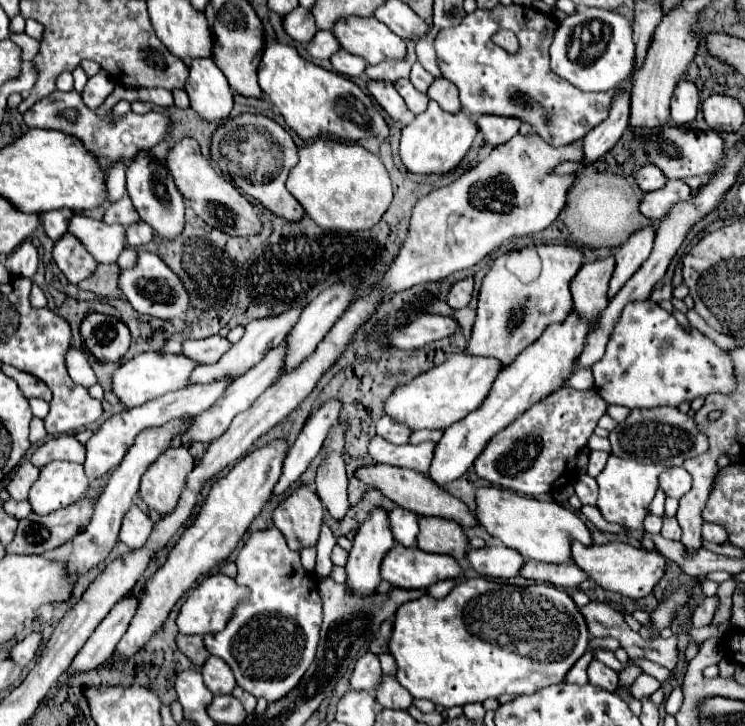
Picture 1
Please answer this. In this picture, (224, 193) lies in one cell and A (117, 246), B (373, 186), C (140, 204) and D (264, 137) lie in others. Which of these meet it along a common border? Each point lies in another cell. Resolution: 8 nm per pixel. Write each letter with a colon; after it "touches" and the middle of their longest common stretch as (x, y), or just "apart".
A: apart
B: apart
C: touches (174, 182)
D: touches (227, 178)

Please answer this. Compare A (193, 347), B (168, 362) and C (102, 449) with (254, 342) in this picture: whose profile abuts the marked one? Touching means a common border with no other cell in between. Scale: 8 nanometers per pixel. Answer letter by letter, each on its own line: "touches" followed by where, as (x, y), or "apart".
A: touches (220, 358)
B: touches (191, 373)
C: touches (215, 379)

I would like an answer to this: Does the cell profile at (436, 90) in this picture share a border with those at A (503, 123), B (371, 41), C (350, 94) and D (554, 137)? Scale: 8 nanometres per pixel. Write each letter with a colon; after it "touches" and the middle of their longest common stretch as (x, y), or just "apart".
A: apart
B: apart
C: apart
D: touches (457, 90)

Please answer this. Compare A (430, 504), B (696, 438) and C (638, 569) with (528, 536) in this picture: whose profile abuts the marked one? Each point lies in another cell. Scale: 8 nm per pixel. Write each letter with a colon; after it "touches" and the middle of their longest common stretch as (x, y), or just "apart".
A: touches (475, 518)
B: apart
C: touches (579, 542)

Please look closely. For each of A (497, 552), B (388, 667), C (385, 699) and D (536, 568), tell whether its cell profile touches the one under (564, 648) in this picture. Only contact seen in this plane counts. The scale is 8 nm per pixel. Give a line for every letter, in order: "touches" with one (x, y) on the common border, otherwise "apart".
A: touches (492, 578)
B: touches (395, 662)
C: touches (404, 687)
D: touches (553, 584)

